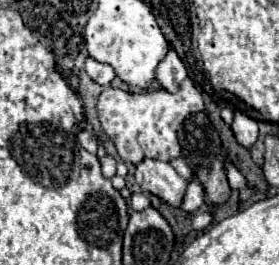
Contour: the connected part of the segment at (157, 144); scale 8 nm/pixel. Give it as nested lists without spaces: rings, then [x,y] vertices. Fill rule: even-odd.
[[[187,77],[177,93],[170,91],[136,91],[128,93],[122,89],[104,89],[98,97],[100,103],[100,123],[104,133],[112,139],[118,155],[124,163],[138,165],[142,159],[172,161],[182,157],[182,147],[178,143],[178,131],[187,116],[204,110],[204,100],[200,90]]]

